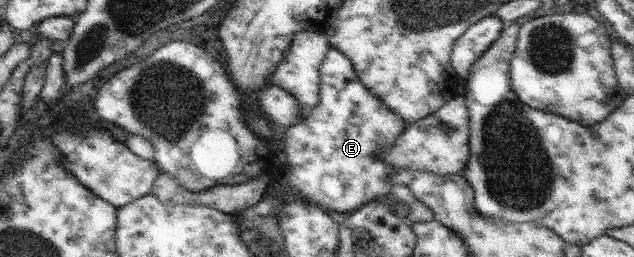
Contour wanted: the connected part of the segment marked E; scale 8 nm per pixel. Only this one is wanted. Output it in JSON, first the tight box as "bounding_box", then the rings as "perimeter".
{"bounding_box":[276,46,406,214],"perimeter":[[[328,46],[320,74],[320,104],[316,112],[312,112],[310,118],[306,118],[304,122],[291,127],[286,132],[286,138],[282,141],[282,149],[286,152],[288,164],[286,164],[286,170],[283,171],[283,176],[278,176],[276,184],[284,188],[292,188],[300,194],[302,200],[308,200],[326,211],[330,210],[338,214],[354,212],[362,204],[368,204],[368,202],[376,202],[376,200],[384,202],[384,198],[388,200],[388,196],[392,196],[388,178],[395,168],[386,166],[374,154],[378,150],[388,150],[393,140],[405,130],[406,122],[402,120],[402,116],[392,114],[388,110],[388,104],[378,100],[380,96],[372,94],[364,86],[364,82],[360,80],[360,76],[356,76],[354,66],[348,60],[348,56],[344,56],[344,52]]]}

